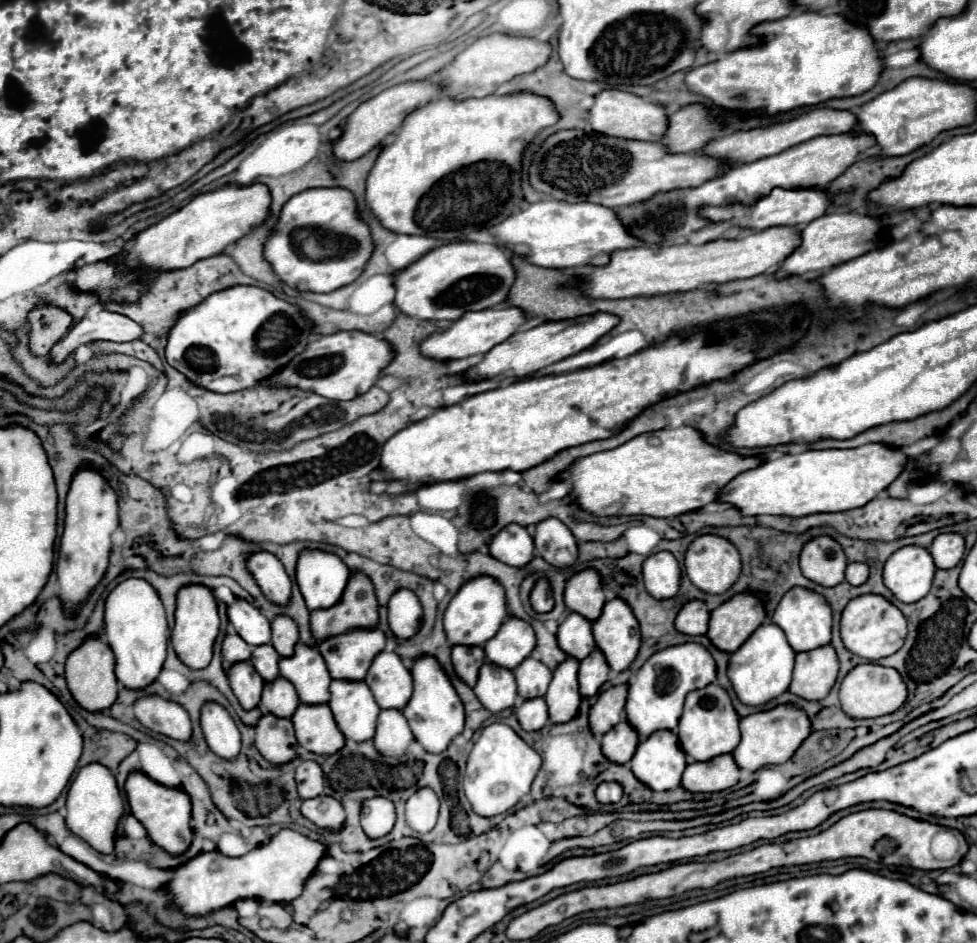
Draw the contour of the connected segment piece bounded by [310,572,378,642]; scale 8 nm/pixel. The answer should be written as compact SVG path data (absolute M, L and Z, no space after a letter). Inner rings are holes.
M354 572L350 574L350 580L344 588L344 594L340 598L338 604L324 608L324 610L312 610L310 612L310 626L314 632L314 638L318 642L354 630L354 628L374 628L378 624L378 602L376 602L376 594L374 594L374 586L370 582L370 578L362 572Z

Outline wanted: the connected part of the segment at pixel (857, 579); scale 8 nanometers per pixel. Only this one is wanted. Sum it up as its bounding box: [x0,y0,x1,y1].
[846,562,870,586]

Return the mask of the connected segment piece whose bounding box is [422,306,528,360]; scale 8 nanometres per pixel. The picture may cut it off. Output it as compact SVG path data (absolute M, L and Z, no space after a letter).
M500 306L500 308L478 310L478 312L466 312L466 316L456 320L448 330L442 330L426 338L422 342L422 354L436 360L456 360L456 358L466 358L474 354L486 354L494 346L506 342L516 332L516 328L522 326L526 320L528 318L524 310L516 306Z

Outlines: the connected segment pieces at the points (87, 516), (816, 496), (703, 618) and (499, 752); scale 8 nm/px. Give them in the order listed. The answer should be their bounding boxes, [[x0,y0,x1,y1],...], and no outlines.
[[58,468,118,612],[720,442,908,516],[676,600,710,636],[464,722,540,816]]

